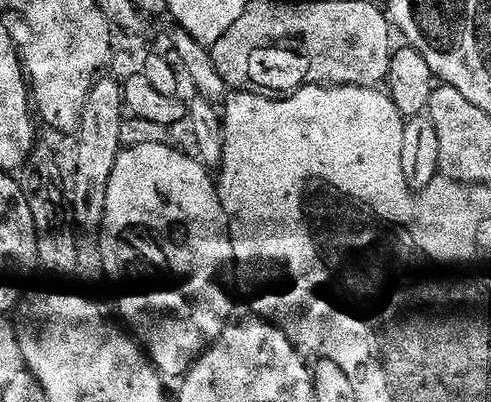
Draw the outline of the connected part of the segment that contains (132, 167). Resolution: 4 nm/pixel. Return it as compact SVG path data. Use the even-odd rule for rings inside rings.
M149 143L146 145L133 145L121 152L108 184L100 250L102 251L104 276L109 282L113 281L116 284L116 301L120 304L120 313L124 316L125 323L129 325L127 328L134 334L135 340L139 342L144 352L147 353L149 361L156 366L156 370L160 372L161 377L165 379L171 379L171 377L180 379L200 360L200 357L207 349L212 348L212 344L219 339L222 331L228 328L233 320L232 297L228 294L227 287L220 282L220 276L223 275L224 268L227 265L229 268L233 264L234 258L232 256L230 222L220 202L220 191L213 174L205 169L195 156L187 157L186 154L179 153L178 150L171 149L170 146L171 144L168 143L163 145Z

